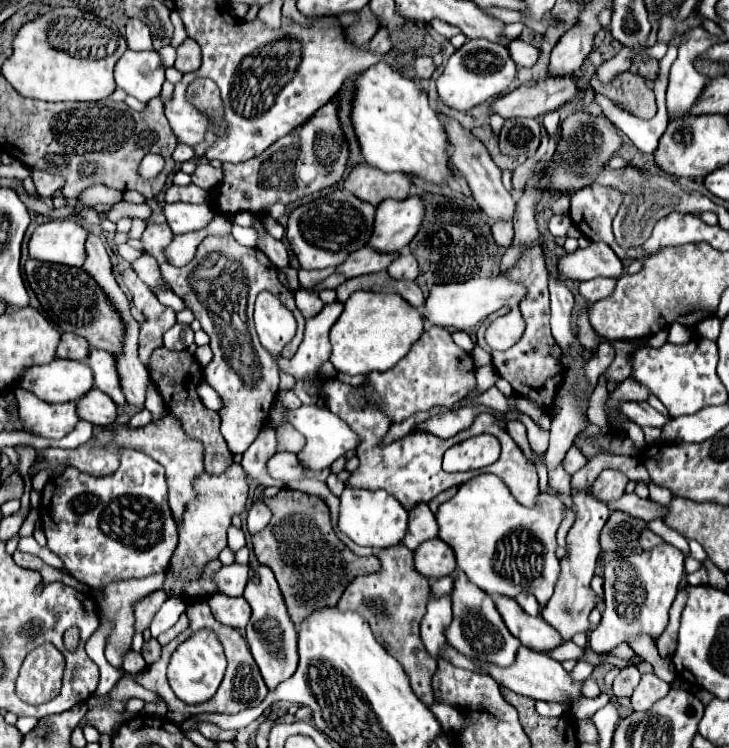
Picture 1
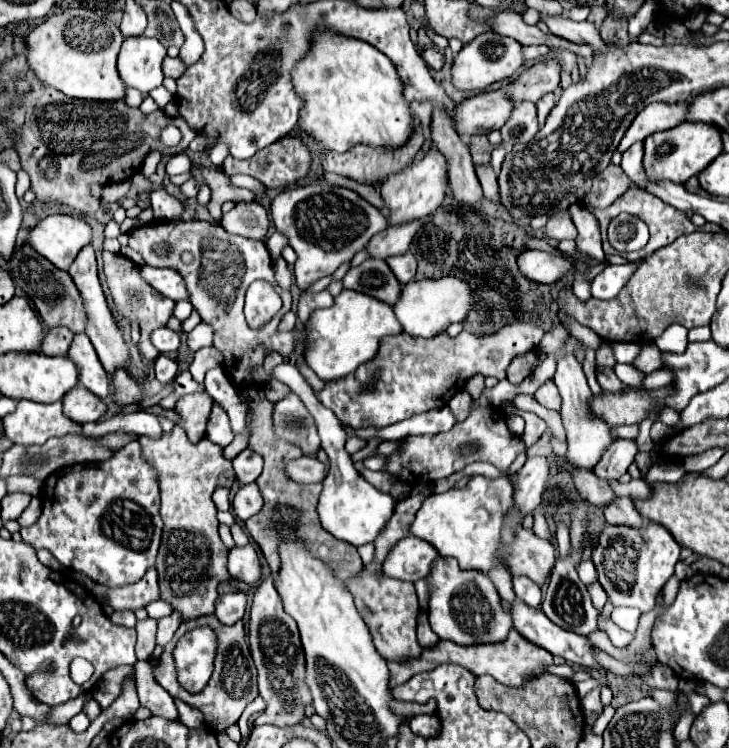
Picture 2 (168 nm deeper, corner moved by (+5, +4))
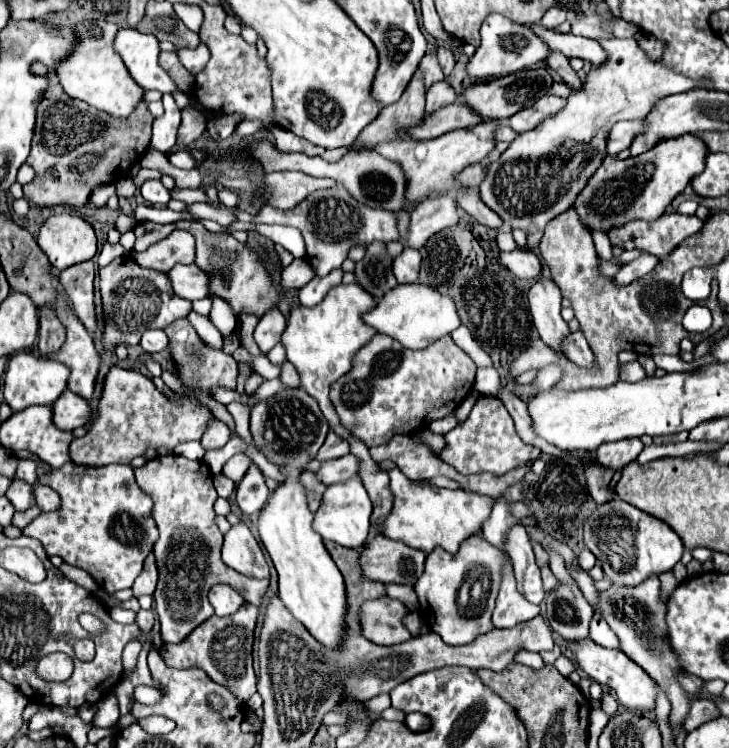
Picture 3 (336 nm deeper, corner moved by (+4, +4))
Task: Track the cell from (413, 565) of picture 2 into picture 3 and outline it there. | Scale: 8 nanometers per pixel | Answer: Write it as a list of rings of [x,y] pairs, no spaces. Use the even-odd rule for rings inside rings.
[[[375,535],[359,555],[361,575],[369,581],[415,585],[423,573],[425,553],[401,541]]]

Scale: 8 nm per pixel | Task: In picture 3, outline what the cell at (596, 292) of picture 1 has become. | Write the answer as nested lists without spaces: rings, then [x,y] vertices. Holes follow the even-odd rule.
[[[643,253],[641,257],[637,257],[635,261],[631,263],[625,263],[621,267],[621,271],[615,275],[615,283],[617,285],[629,285],[631,281],[647,275],[649,271],[653,271],[653,267],[659,263],[659,259],[655,255],[649,255],[649,253]]]

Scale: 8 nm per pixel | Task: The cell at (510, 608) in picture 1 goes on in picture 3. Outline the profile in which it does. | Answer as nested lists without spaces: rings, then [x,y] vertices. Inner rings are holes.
[[[591,639],[587,641],[579,641],[573,643],[571,649],[575,651],[575,661],[579,663],[579,667],[597,683],[607,685],[609,689],[615,691],[617,701],[627,707],[627,709],[639,709],[639,711],[655,711],[655,699],[657,699],[657,683],[643,673],[643,669],[639,669],[639,665],[635,661],[631,661],[625,653],[621,653],[619,649],[605,649],[597,643],[593,643]]]

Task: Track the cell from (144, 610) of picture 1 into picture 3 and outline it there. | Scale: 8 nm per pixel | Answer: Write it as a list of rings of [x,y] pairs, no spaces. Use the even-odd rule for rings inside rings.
[[[151,551],[147,555],[145,563],[143,563],[141,575],[133,583],[133,595],[135,597],[139,597],[139,595],[153,595],[155,585],[157,585],[157,565],[155,565],[155,555]]]

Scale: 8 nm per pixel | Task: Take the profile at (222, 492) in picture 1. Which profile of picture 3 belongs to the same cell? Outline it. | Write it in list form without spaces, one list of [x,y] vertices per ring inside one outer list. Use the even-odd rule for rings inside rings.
[[[163,455],[147,461],[145,467],[135,469],[135,479],[141,491],[149,493],[153,499],[151,515],[159,529],[159,539],[153,545],[159,567],[159,583],[153,597],[161,621],[163,643],[183,641],[195,627],[213,615],[207,593],[215,583],[231,585],[247,603],[261,607],[269,579],[249,579],[235,573],[235,569],[227,567],[221,559],[223,533],[213,521],[217,491],[213,487],[209,467],[203,461],[191,461],[183,455]]]

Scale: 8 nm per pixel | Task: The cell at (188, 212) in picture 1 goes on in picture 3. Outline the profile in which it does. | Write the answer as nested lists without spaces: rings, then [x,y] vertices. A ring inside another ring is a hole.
[[[147,179],[143,185],[141,185],[141,195],[145,197],[145,201],[153,203],[153,205],[167,205],[167,201],[171,199],[169,191],[163,187],[161,181],[157,179]]]

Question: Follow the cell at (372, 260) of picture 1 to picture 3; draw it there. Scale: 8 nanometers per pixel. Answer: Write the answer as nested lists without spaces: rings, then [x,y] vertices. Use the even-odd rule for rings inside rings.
[[[445,193],[443,197],[433,197],[427,201],[421,201],[411,211],[411,227],[409,227],[409,239],[407,247],[421,249],[429,237],[435,233],[455,227],[459,221],[459,205],[453,195]]]

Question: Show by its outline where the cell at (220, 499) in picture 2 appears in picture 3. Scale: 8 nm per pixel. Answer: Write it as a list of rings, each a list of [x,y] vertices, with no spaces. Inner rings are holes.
[[[225,475],[213,477],[213,483],[215,483],[215,489],[217,489],[219,497],[223,497],[223,499],[227,499],[227,497],[233,493],[233,489],[235,489],[235,483],[229,481]]]

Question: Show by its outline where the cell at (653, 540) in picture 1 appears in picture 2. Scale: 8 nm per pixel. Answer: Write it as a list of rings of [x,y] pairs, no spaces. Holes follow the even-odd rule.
[[[618,497],[612,505],[604,507],[604,517],[610,525],[626,525],[626,527],[642,527],[644,521],[636,511],[634,503],[628,497]]]

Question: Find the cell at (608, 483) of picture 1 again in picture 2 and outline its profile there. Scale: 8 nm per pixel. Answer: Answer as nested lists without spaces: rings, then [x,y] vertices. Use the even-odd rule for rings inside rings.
[[[618,439],[614,441],[608,451],[602,455],[598,465],[594,467],[594,475],[600,479],[620,479],[634,461],[638,453],[634,439]]]

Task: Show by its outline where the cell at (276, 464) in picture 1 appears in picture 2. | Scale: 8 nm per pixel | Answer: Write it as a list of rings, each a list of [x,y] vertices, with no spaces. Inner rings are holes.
[[[298,457],[290,459],[286,465],[286,475],[296,483],[320,483],[324,481],[324,465],[316,457]]]

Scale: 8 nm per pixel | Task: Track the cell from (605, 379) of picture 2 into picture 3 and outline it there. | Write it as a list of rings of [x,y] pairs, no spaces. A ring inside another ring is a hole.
[[[581,331],[571,333],[567,341],[563,341],[563,353],[567,353],[567,359],[581,367],[591,367],[593,365],[593,351],[589,349],[585,337]]]

